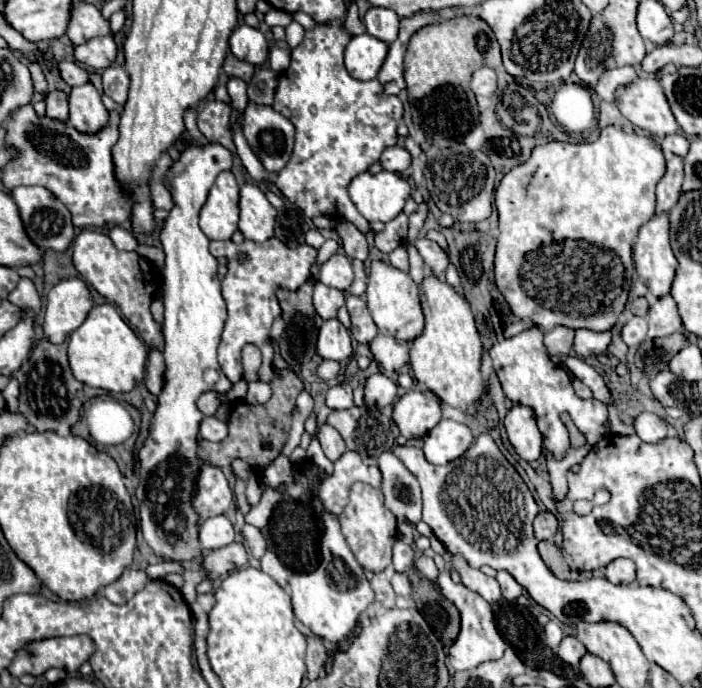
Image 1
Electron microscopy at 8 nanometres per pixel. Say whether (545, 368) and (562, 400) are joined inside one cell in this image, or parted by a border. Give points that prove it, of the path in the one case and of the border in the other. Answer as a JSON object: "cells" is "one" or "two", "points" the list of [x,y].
{"cells":"one","points":[[557,391]]}

